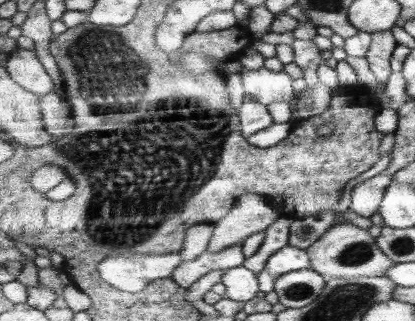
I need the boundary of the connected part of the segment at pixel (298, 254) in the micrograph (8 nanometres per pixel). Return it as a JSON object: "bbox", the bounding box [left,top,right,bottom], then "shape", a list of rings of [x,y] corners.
{"bbox":[259,244,312,293],"shape":[[[290,244],[286,248],[282,248],[277,254],[274,254],[270,262],[268,262],[268,267],[259,274],[261,290],[265,293],[272,292],[272,290],[276,290],[278,279],[281,276],[312,268],[312,258],[307,250]]]}

